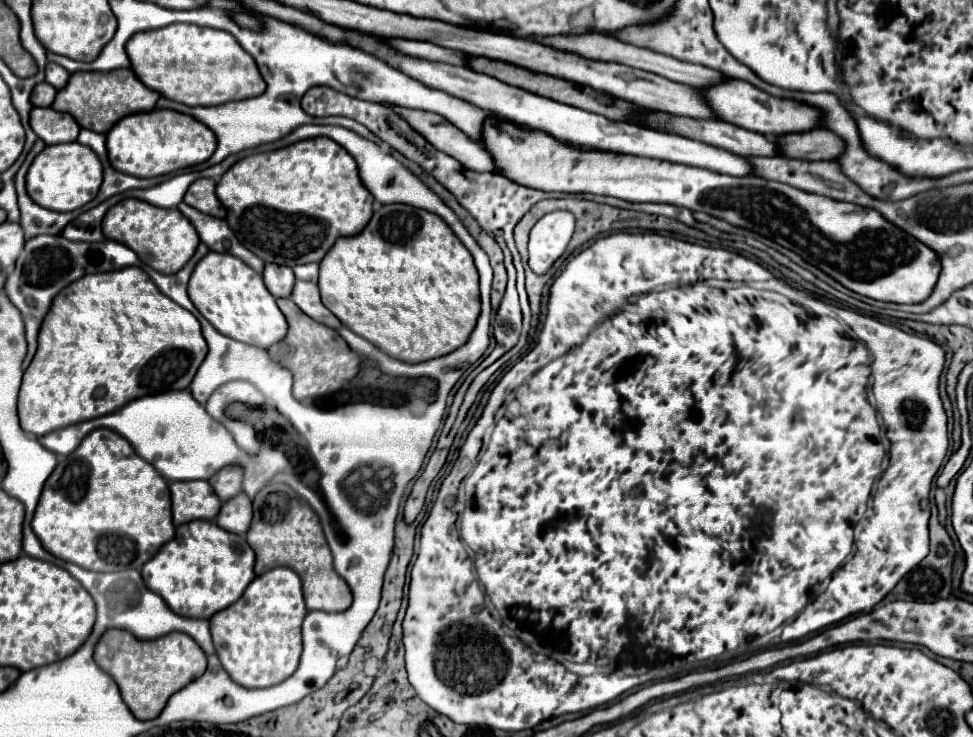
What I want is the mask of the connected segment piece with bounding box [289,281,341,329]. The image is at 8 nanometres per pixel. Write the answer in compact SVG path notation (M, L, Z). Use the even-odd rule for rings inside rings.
M295 281L295 287L291 291L291 297L289 297L303 313L307 313L311 319L327 325L327 327L333 327L333 329L339 329L341 327L341 321L321 303L321 297L319 297L319 289L315 283L309 283L309 281Z

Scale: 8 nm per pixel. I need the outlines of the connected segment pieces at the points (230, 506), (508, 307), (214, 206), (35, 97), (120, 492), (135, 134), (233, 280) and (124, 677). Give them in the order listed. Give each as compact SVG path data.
M239 493L221 505L215 523L223 529L229 529L231 533L247 533L251 515L251 499L245 493Z
M513 263L507 265L507 273L509 273L507 289L505 289L501 305L495 313L495 321L493 321L493 335L497 339L497 347L475 371L485 369L493 361L497 361L501 355L505 355L511 347L515 347L519 333L521 333L521 309L519 309L519 297L517 297L517 289L515 289L515 267L513 267Z
M197 179L195 183L191 183L191 187L185 193L185 203L199 209L201 213L207 213L207 215L213 215L219 219L223 219L227 213L215 195L213 179Z
M39 83L39 85L35 85L33 87L33 93L31 93L31 103L35 105L35 107L51 107L51 103L53 103L53 99L55 99L55 95L57 95L57 91L49 85L49 83Z
M95 429L73 453L57 463L55 471L45 481L31 527L41 545L57 559L75 563L89 571L141 569L143 563L147 563L167 541L171 541L171 537L175 537L169 483L153 469L151 463L139 457L119 433L111 429Z
M171 109L131 113L107 131L107 153L111 165L133 177L157 177L183 167L199 165L207 161L213 151L215 133L211 133L211 129L207 129L201 121L195 121L195 117Z
M209 251L193 269L189 287L187 287L191 303L197 311L223 335L237 339L247 345L263 347L277 343L287 333L287 323L279 307L275 305L275 297L263 285L259 273L255 273L249 265L245 265L239 257L231 253L215 253Z
M107 629L97 641L93 657L95 663L115 679L125 705L137 719L155 719L167 699L191 679L197 679L207 667L207 657L201 647L187 633L179 631L143 641L125 629Z

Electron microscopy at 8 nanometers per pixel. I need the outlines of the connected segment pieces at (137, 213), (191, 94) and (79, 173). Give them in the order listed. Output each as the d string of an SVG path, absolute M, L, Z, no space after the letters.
M123 199L113 205L107 215L103 217L103 235L107 239L119 241L131 247L139 259L161 273L175 273L179 271L195 253L199 245L199 235L195 233L191 221L183 217L177 209L163 209L155 207L141 199Z
M179 23L135 33L125 49L131 59L131 69L149 89L189 107L215 107L257 97L265 91L265 81L255 59L241 49L231 33Z
M73 141L63 145L47 145L27 171L27 193L37 205L55 211L75 211L89 203L103 181L103 167L93 149Z

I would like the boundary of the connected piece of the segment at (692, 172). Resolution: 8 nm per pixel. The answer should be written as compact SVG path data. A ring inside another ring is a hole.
M485 117L481 145L491 155L497 171L519 185L541 191L609 195L631 203L669 203L689 211L701 209L711 217L779 243L843 287L877 301L921 303L931 295L939 277L941 265L937 253L891 225L881 213L855 203L793 189L779 181L731 177L661 159L581 149L545 131L527 129L513 121L499 121L497 117Z

